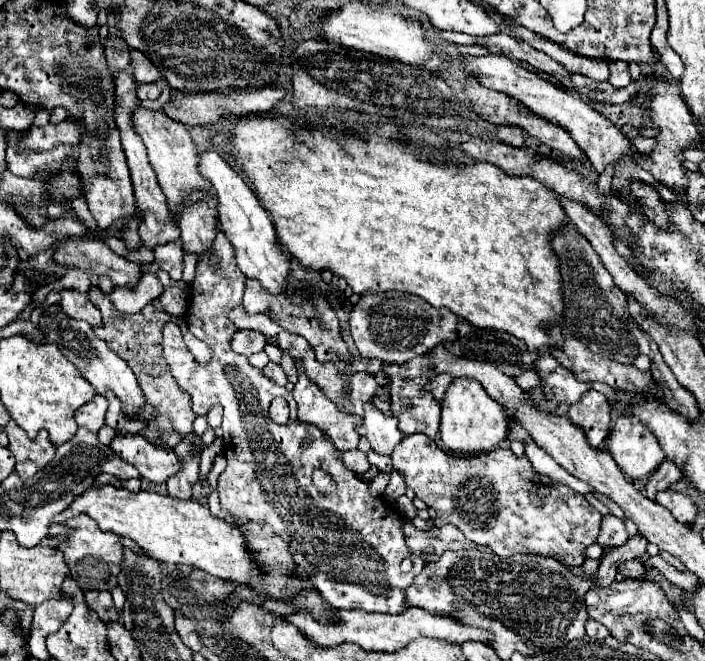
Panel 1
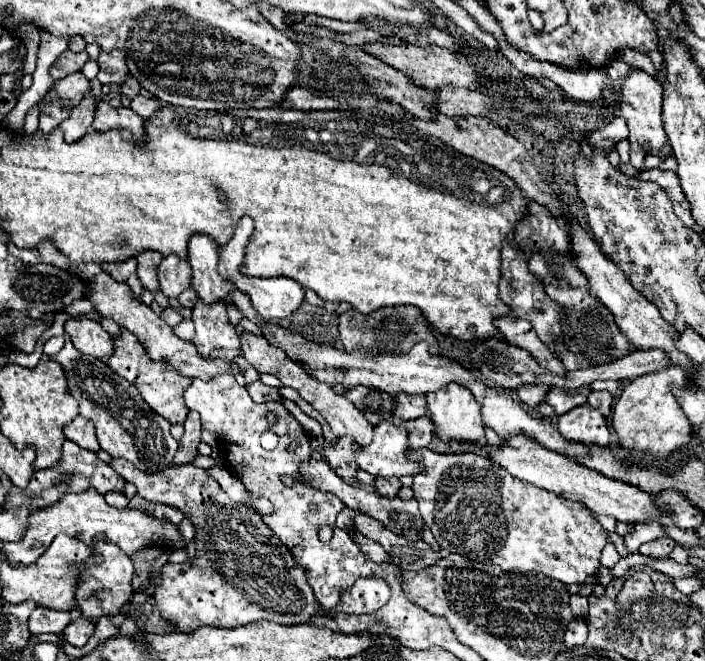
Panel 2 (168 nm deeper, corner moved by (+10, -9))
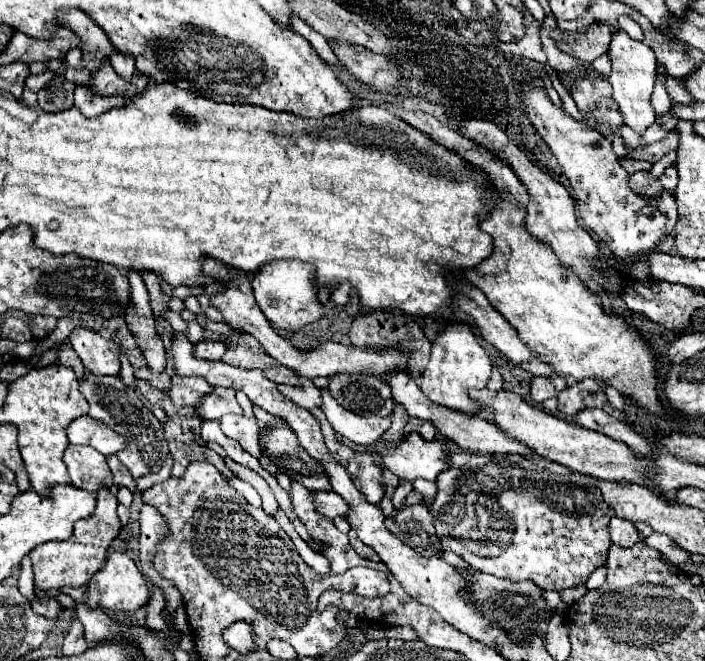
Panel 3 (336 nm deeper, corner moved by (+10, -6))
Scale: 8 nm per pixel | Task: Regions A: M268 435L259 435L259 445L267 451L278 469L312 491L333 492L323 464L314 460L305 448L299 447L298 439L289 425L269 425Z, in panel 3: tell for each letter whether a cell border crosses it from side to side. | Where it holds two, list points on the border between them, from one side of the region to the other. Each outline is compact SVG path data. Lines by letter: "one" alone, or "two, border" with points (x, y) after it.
A: one

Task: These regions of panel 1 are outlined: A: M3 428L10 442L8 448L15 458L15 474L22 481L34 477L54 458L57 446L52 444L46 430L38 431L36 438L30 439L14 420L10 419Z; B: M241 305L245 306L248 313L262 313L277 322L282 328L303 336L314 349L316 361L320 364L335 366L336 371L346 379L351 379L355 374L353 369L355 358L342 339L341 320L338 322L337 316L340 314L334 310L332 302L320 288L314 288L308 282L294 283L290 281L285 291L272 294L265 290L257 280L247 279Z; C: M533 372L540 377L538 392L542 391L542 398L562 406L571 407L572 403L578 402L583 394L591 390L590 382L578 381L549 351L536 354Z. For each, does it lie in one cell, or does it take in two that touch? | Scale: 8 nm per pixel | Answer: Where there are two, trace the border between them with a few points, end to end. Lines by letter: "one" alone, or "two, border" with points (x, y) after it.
A: one
B: one
C: one

